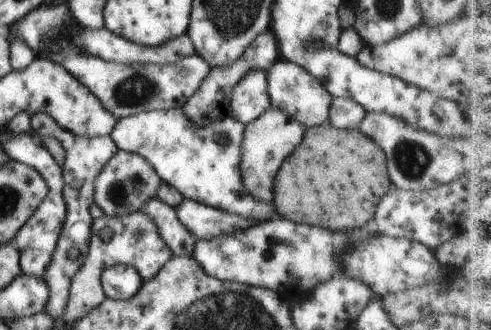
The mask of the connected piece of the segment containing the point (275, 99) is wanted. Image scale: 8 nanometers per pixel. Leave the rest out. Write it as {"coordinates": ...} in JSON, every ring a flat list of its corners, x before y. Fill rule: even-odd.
{"coordinates":[[278,59,267,71,271,107,281,109,306,128,319,126,329,117,333,96,305,67]]}

